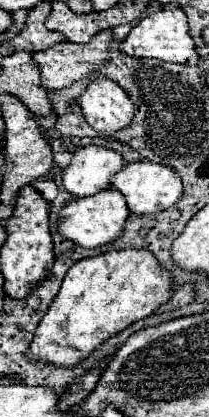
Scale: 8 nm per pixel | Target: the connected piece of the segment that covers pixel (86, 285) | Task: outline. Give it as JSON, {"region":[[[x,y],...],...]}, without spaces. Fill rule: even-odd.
{"region":[[[113,250],[109,254],[83,258],[75,262],[63,278],[59,294],[39,322],[25,356],[57,368],[77,366],[105,340],[153,314],[171,298],[171,292],[173,282],[169,274],[159,268],[149,250]]]}

